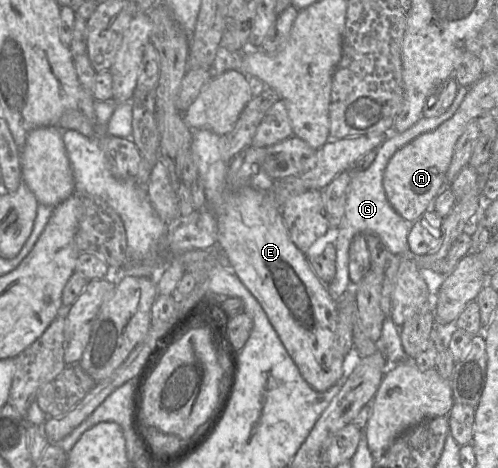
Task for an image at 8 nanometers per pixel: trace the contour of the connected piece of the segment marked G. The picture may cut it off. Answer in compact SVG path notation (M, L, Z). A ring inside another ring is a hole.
M459 86L454 101L442 115L432 118L421 117L413 126L404 132L390 133L381 146L378 147L374 161L366 170L357 171L354 170L354 166L351 169L351 179L347 189L344 215L336 228L331 228L329 231L327 230L323 235L328 235L329 238L334 236L336 239L336 244L334 245L336 250L336 273L334 279L327 284L327 290L335 302L339 300L348 288L353 289L354 287L348 276L348 252L351 240L355 235L376 234L391 254L400 257L409 256L408 234L413 222L405 220L389 203L383 187L385 168L396 151L421 134L436 129L446 120L451 118L462 103L467 91L468 87Z

